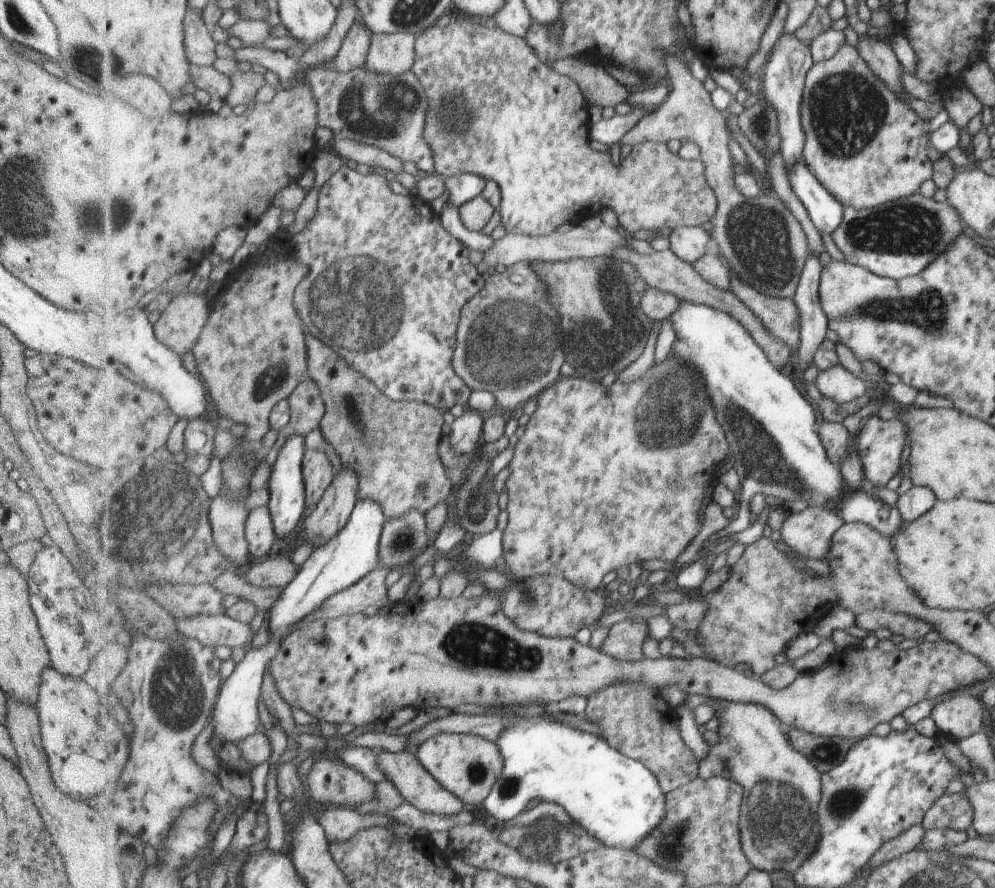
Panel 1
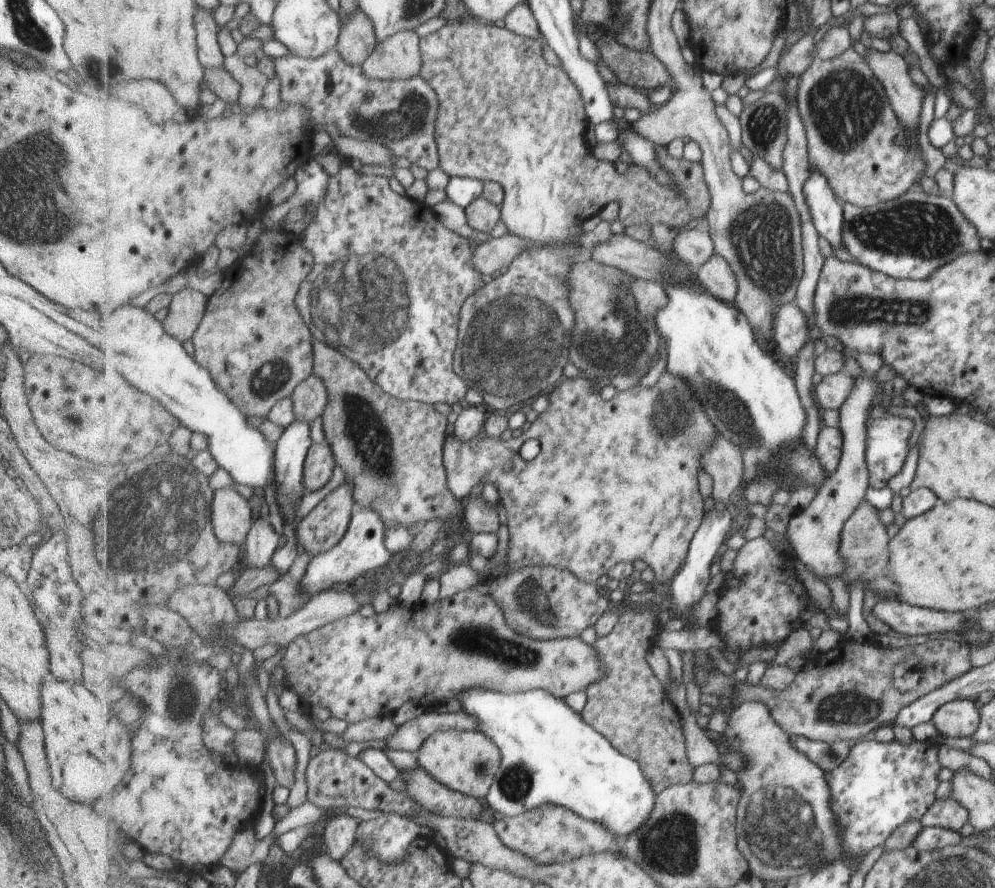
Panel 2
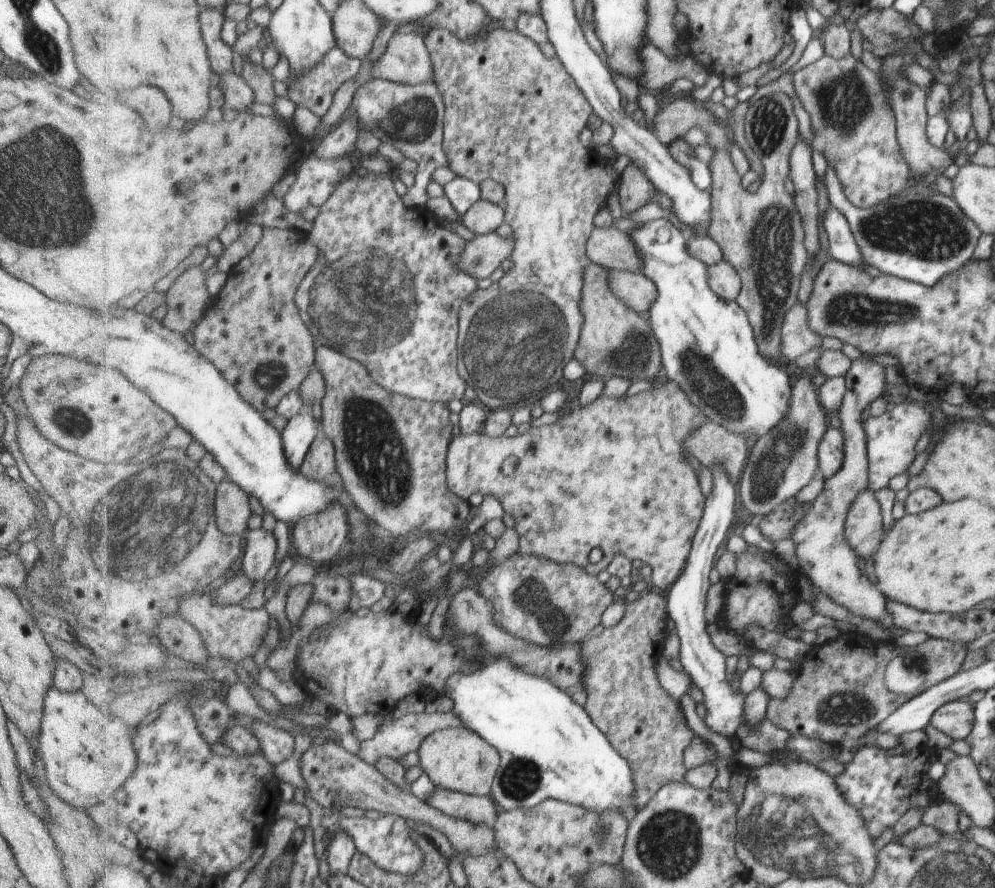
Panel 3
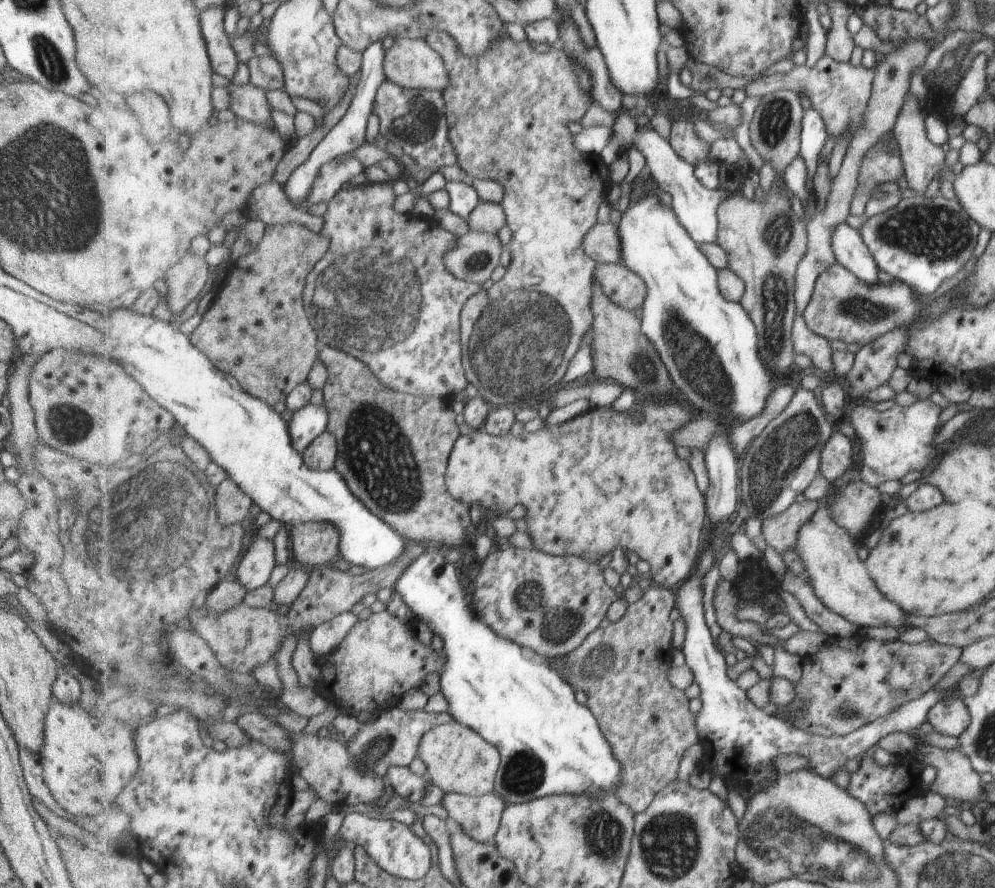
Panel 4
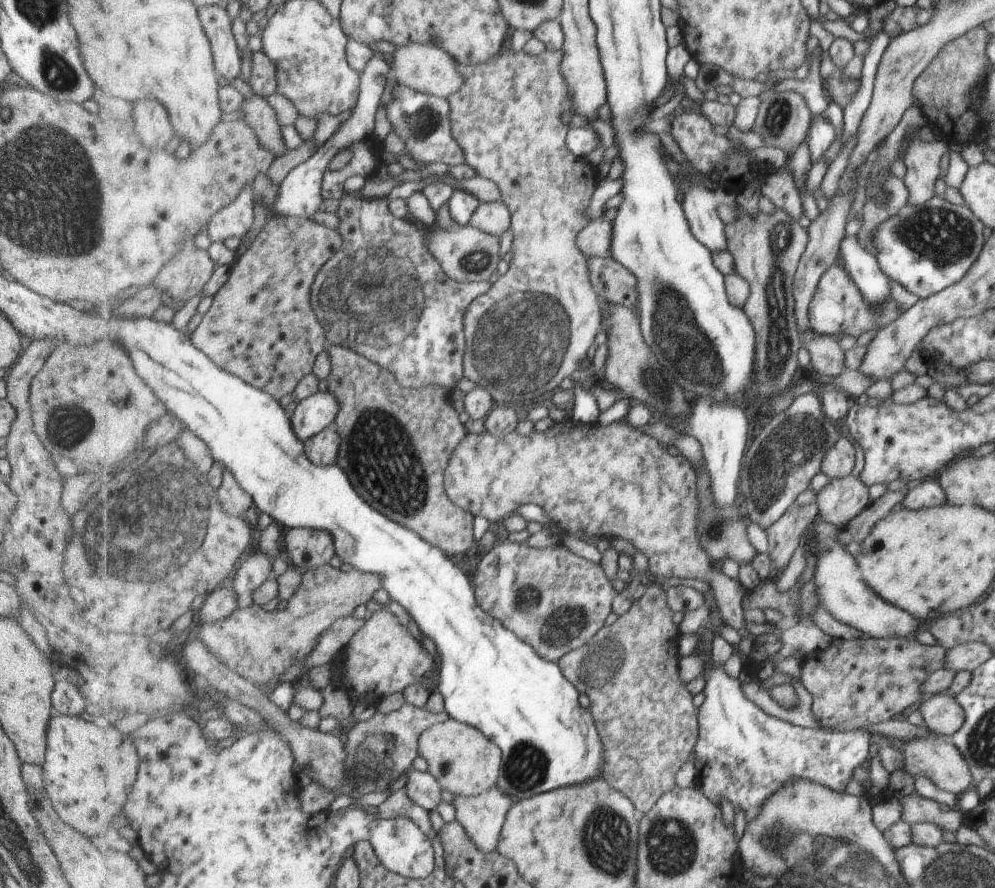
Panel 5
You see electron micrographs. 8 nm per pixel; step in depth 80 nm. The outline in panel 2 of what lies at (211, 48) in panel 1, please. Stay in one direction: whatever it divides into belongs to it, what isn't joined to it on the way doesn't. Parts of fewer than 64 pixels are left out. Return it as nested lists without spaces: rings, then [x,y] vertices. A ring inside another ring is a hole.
[[[200,9],[195,14],[197,32],[198,58],[205,69],[222,68],[223,52],[217,40],[217,33],[220,30],[215,22],[214,12]]]

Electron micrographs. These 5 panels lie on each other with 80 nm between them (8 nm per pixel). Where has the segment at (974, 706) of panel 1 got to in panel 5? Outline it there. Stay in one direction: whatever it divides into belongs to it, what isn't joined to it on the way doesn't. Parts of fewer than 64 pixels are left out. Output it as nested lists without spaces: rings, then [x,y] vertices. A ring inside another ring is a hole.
[[[947,692],[926,695],[918,707],[924,724],[931,733],[949,739],[964,721],[964,712],[954,695]]]

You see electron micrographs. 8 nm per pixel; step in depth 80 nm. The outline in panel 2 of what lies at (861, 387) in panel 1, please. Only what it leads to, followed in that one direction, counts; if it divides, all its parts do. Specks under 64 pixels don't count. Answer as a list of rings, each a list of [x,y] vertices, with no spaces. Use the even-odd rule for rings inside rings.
[[[843,370],[837,374],[829,374],[823,376],[821,382],[815,386],[814,399],[820,410],[823,409],[839,409],[843,400],[849,396],[849,392],[853,390],[851,386],[851,376]]]

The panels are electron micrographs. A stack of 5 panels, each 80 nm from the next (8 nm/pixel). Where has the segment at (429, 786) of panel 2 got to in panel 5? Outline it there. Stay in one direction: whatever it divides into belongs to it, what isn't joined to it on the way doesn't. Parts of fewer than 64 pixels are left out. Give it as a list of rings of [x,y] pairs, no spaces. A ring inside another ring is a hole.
[[[493,787],[480,795],[467,796],[456,795],[452,804],[456,809],[455,820],[459,821],[468,831],[468,835],[476,842],[476,845],[486,853],[496,850],[505,821],[508,818],[508,812],[515,804],[516,800],[511,795],[505,794],[497,787]]]

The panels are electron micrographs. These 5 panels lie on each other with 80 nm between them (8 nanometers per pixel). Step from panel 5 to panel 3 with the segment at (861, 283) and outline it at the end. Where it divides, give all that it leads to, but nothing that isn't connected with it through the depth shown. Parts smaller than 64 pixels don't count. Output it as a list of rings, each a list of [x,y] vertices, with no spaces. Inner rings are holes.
[[[829,207],[821,218],[821,226],[827,235],[828,256],[837,262],[845,262],[862,270],[865,260],[861,258],[859,246],[855,244],[855,238],[849,230],[848,220],[844,215]]]

